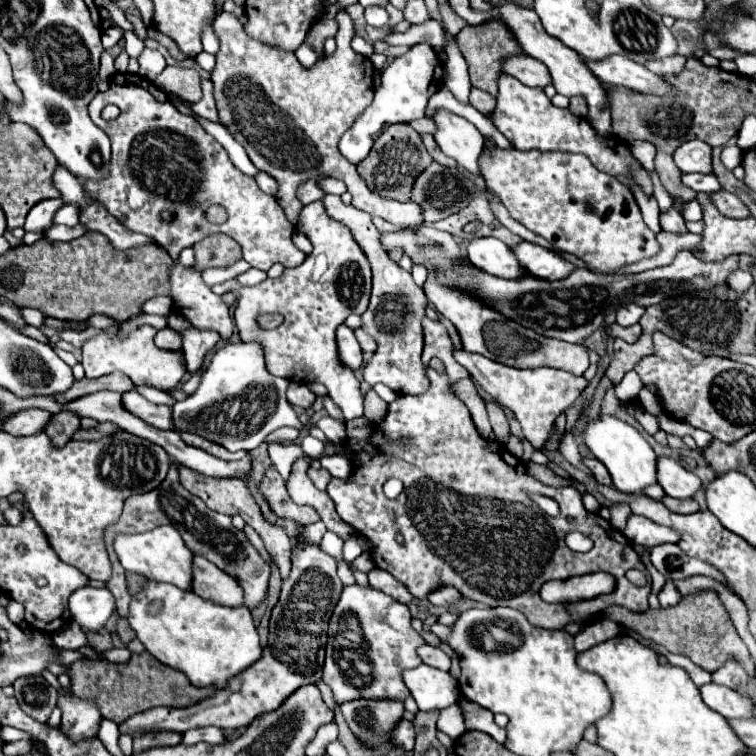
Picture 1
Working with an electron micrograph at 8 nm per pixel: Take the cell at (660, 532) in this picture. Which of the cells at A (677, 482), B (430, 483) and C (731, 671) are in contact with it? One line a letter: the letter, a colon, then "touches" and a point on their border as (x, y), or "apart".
A: apart
B: touches (627, 537)
C: apart

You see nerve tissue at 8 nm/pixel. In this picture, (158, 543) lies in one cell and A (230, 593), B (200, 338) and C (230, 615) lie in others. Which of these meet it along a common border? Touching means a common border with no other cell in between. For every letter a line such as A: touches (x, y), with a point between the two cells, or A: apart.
A: touches (190, 571)
B: apart
C: touches (169, 583)

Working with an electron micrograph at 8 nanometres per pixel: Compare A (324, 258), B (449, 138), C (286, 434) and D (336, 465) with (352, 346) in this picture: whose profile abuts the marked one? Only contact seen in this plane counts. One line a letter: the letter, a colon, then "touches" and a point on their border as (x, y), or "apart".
A: touches (338, 350)
B: apart
C: apart
D: apart

